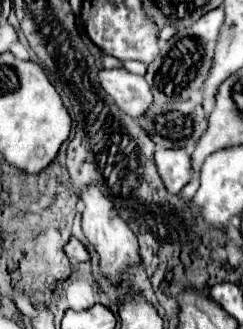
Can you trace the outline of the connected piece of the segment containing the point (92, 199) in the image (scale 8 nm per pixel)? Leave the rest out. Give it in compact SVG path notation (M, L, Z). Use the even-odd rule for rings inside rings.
M88 184L88 186L84 186L80 190L80 200L84 202L82 230L84 230L86 238L96 246L96 250L100 254L102 274L106 274L110 280L116 282L126 272L126 266L140 262L140 256L138 256L138 240L136 240L134 232L130 230L130 226L118 216L118 212L112 206L110 198L104 196L94 184Z

